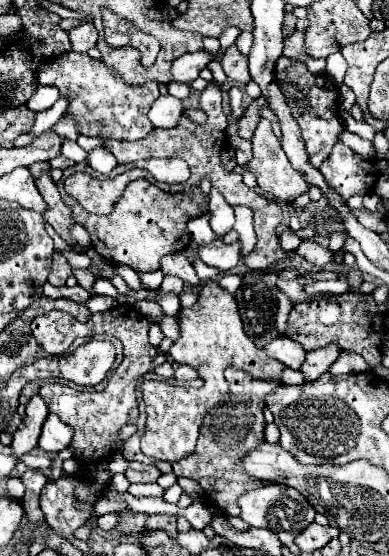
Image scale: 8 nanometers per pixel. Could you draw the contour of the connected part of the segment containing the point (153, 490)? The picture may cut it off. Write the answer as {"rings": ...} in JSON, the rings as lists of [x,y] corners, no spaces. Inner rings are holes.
{"rings":[[[154,482],[154,484],[130,484],[128,494],[132,494],[134,498],[144,498],[144,496],[162,496],[162,488]]]}

